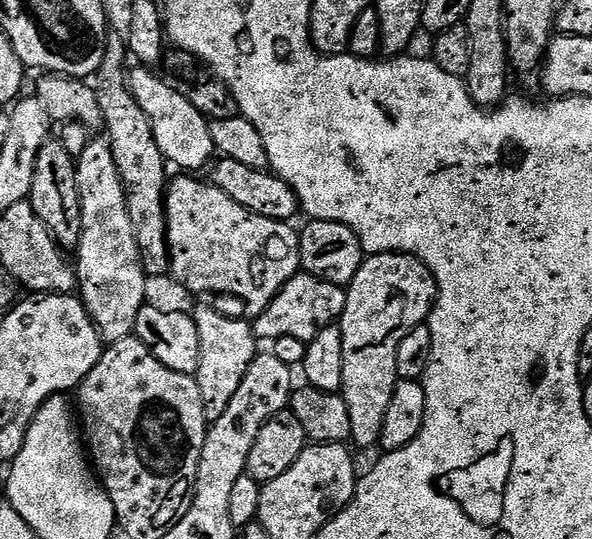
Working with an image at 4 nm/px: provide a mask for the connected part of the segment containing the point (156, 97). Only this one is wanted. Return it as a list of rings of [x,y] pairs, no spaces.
[[[133,67],[128,77],[128,87],[132,89],[134,98],[138,98],[138,106],[142,106],[146,118],[150,118],[154,142],[158,142],[158,150],[162,150],[169,165],[188,174],[199,173],[199,168],[207,169],[217,155],[214,138],[210,134],[210,122],[198,114],[198,109],[194,107],[194,102],[190,102],[187,94],[183,91],[180,93],[174,85],[167,84],[154,73],[151,67]]]

